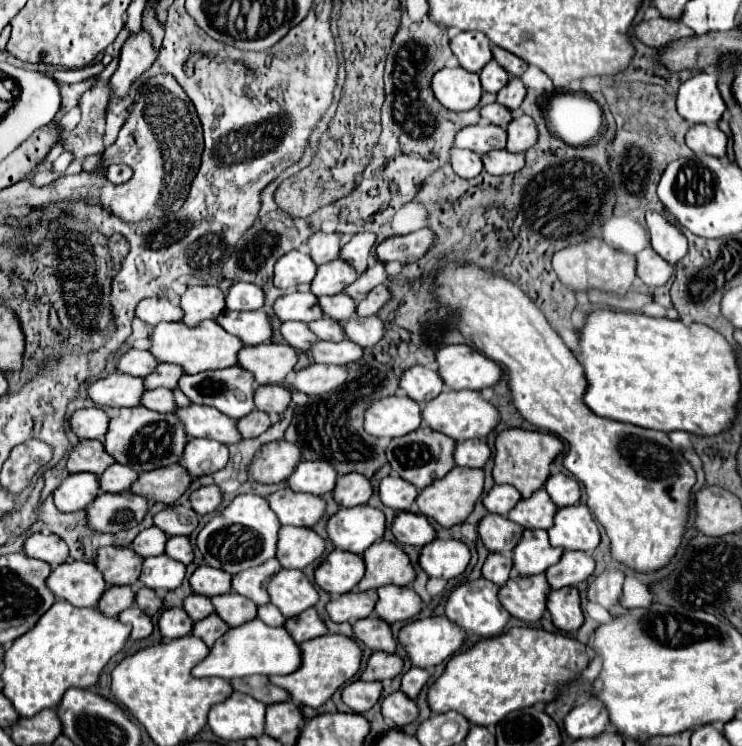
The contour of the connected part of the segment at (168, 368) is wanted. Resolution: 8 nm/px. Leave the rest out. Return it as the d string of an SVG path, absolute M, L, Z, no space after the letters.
M170 363L168 365L158 365L150 375L144 377L144 387L146 389L158 389L158 387L176 389L182 373L184 371L180 371L180 367L176 367L176 365L170 365Z

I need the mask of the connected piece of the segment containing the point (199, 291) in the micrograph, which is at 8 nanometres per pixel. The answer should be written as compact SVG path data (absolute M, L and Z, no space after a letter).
M188 287L182 295L180 307L184 311L182 323L196 327L204 319L216 319L224 311L224 293L218 287Z

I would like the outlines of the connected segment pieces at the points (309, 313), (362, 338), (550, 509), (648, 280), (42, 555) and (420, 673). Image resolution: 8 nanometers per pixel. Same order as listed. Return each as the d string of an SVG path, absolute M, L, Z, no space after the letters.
M298 283L294 289L294 293L290 295L282 295L276 303L274 303L274 313L280 321L304 321L310 323L314 319L322 317L322 311L318 307L318 299L312 295L310 291L310 283Z
M352 317L342 323L346 339L358 343L360 347L376 345L384 335L384 323L378 317Z
M540 487L532 497L520 499L508 513L508 519L526 529L550 529L556 509L558 507L552 503L552 499L548 499L544 487Z
M644 249L636 255L636 275L648 285L648 287L660 287L668 281L672 267L668 263L664 263L664 259L660 259L660 255L656 255L652 249Z
M34 533L24 541L24 553L28 557L46 561L50 567L56 567L68 559L68 545L56 535Z
M412 667L404 677L402 677L402 685L400 689L410 697L410 699L416 699L420 689L424 687L424 683L428 681L430 673L426 669L418 669L418 667Z

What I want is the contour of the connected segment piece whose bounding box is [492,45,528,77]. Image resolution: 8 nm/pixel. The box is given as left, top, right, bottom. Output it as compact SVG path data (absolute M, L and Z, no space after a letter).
M492 45L492 55L512 77L522 77L522 73L528 69L526 61L522 61L514 53L510 53L510 51L506 51L506 49L498 47L498 45Z

